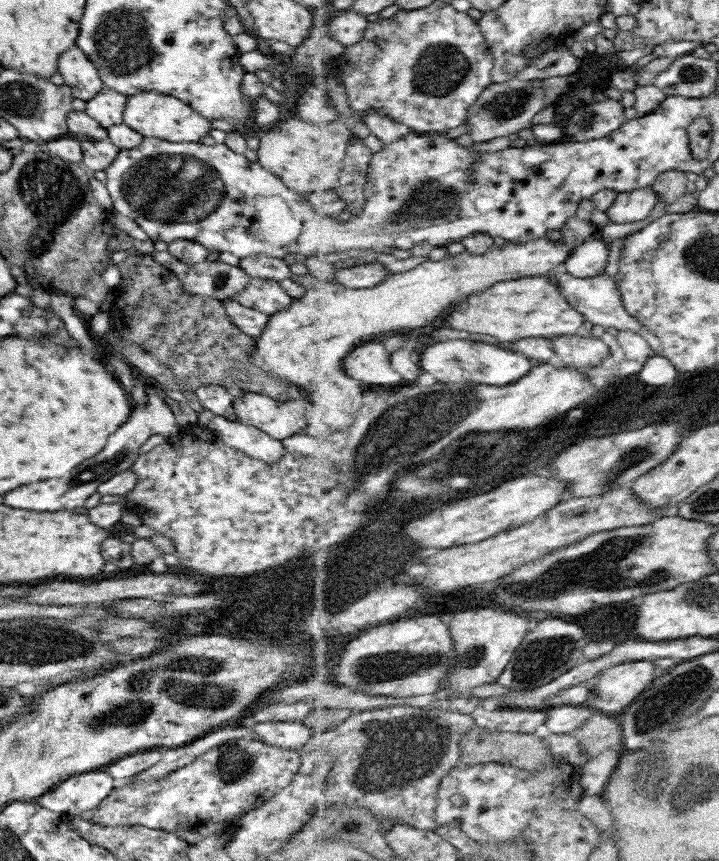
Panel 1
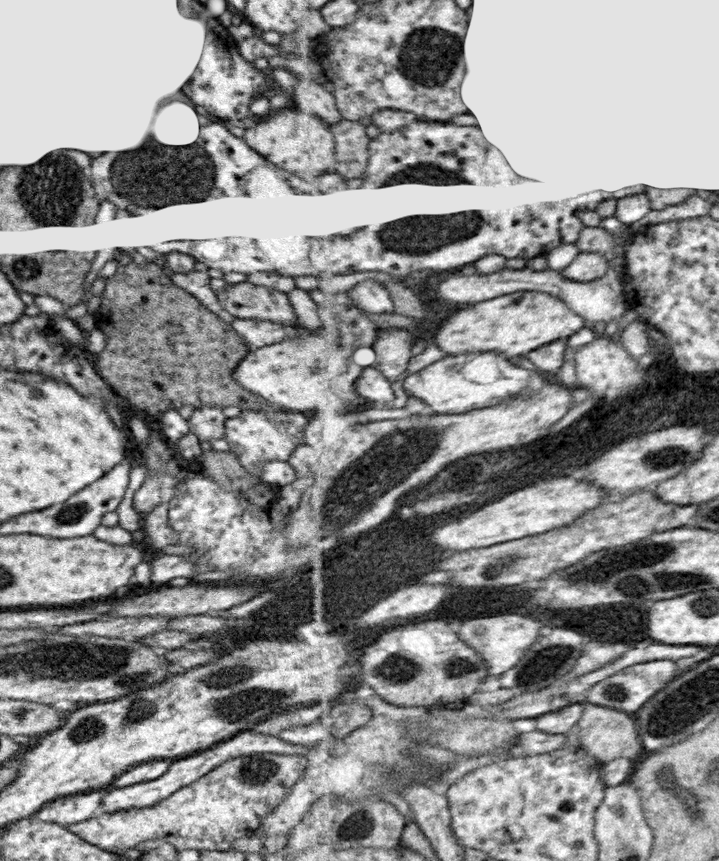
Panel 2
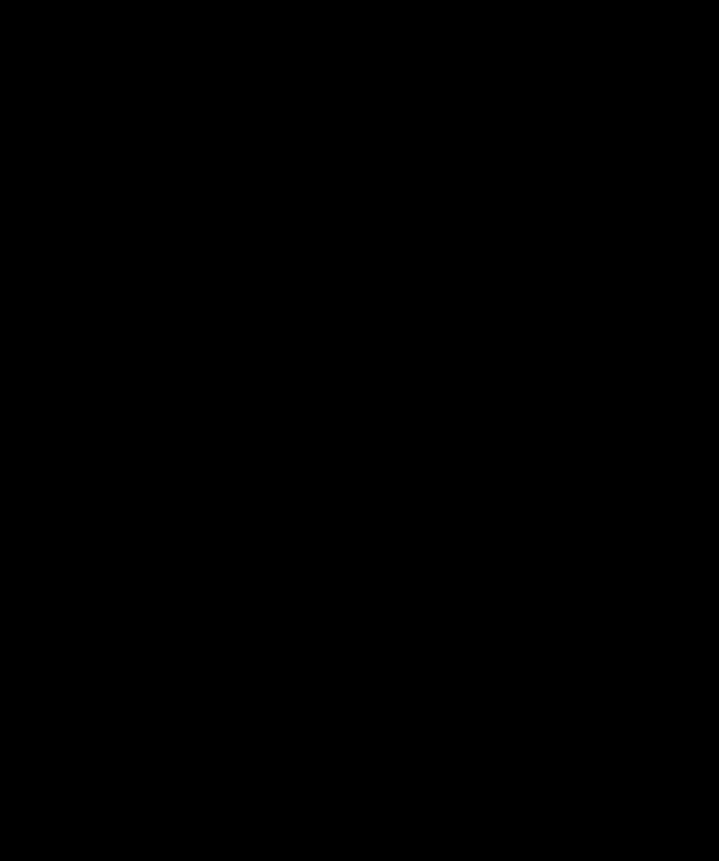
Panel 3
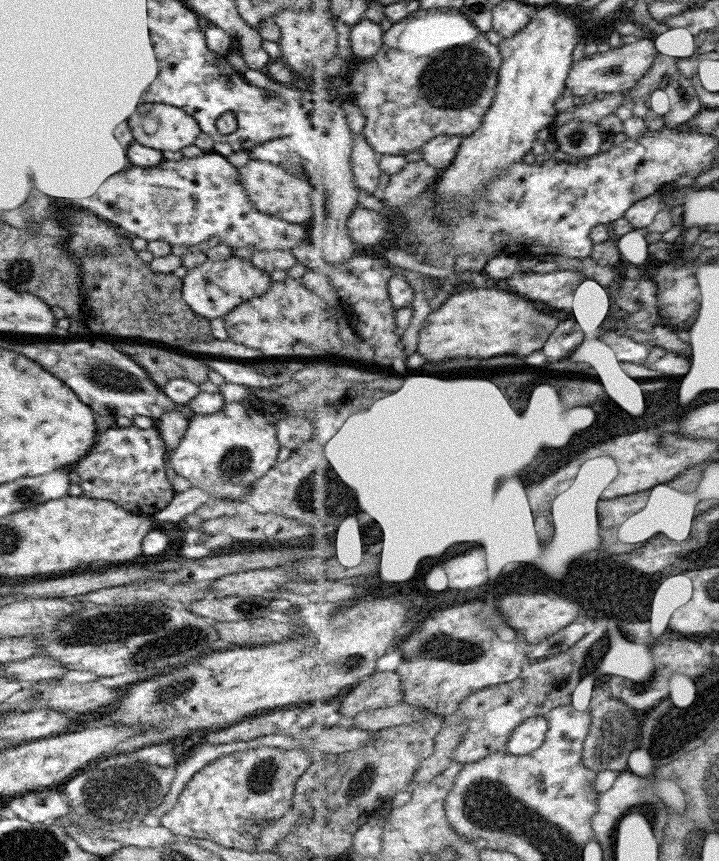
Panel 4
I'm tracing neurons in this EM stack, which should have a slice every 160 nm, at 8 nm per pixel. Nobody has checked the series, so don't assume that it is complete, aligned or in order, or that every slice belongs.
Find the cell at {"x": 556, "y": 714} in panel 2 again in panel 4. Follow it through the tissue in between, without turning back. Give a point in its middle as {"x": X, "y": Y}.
{"x": 530, "y": 737}

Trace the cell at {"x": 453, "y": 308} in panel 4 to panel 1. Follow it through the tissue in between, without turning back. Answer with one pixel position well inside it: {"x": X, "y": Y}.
{"x": 532, "y": 307}

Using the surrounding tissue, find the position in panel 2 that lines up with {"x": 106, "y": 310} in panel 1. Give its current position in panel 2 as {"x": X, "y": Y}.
{"x": 105, "y": 326}

